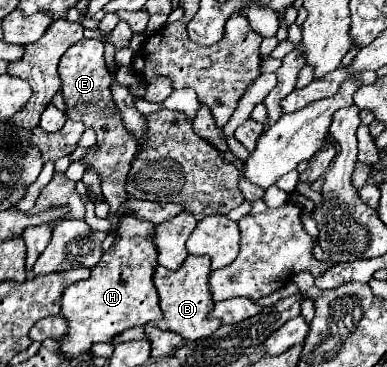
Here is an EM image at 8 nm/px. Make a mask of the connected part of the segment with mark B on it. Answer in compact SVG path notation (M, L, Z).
M188 256L178 270L168 270L164 266L156 266L152 282L160 296L160 308L164 318L154 322L154 326L162 330L172 330L186 340L198 340L210 336L220 322L208 320L212 310L212 294L208 294L208 276L210 276L210 258L204 256Z

